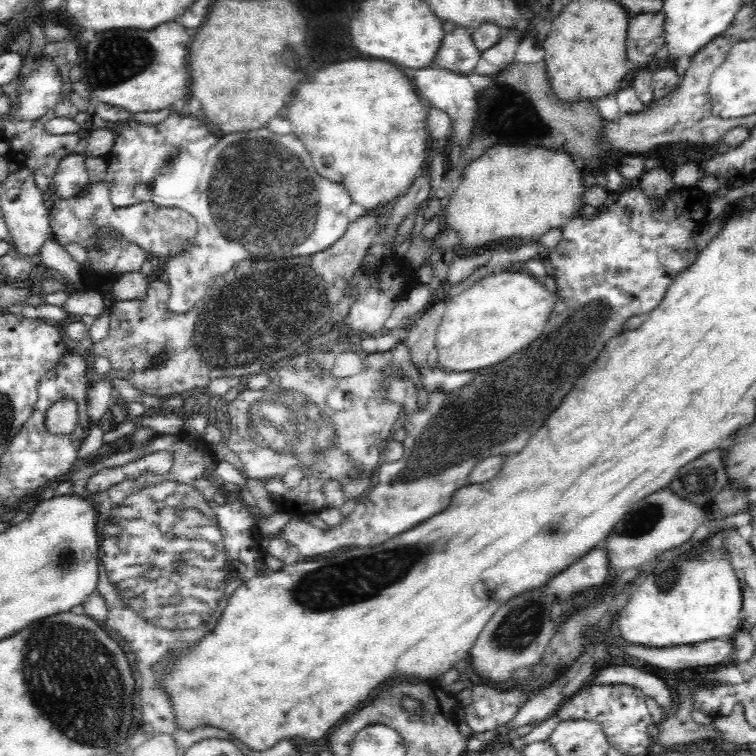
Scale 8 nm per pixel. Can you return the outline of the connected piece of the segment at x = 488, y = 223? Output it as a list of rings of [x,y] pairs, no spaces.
[[[493,144],[467,166],[463,183],[443,204],[442,214],[447,216],[447,228],[459,232],[458,251],[474,253],[484,244],[506,238],[536,242],[540,235],[553,228],[559,228],[564,218],[581,215],[585,204],[582,194],[586,190],[582,182],[582,168],[576,167],[572,155],[566,151],[552,151],[540,145]]]

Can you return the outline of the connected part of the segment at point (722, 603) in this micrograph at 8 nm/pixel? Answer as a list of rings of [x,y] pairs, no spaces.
[[[727,529],[713,537],[695,540],[685,555],[675,556],[667,562],[657,561],[655,570],[642,580],[617,614],[624,641],[667,647],[733,638],[743,621],[742,585],[726,547],[714,541],[722,540],[730,532]]]

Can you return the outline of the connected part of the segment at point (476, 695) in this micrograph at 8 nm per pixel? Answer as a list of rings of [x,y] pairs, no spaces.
[[[491,684],[476,685],[471,688],[471,693],[472,702],[464,710],[465,723],[472,734],[506,725],[529,700],[513,685],[506,689]]]

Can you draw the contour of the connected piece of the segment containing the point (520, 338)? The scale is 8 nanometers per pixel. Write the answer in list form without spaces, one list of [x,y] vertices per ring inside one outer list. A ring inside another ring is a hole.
[[[500,271],[485,277],[480,276],[478,284],[471,284],[467,289],[468,296],[474,296],[476,300],[460,300],[460,294],[450,297],[448,308],[438,326],[435,336],[438,368],[448,368],[454,372],[470,372],[506,360],[510,354],[518,352],[520,348],[528,346],[540,336],[546,322],[544,318],[549,318],[555,305],[555,293],[528,272]]]

